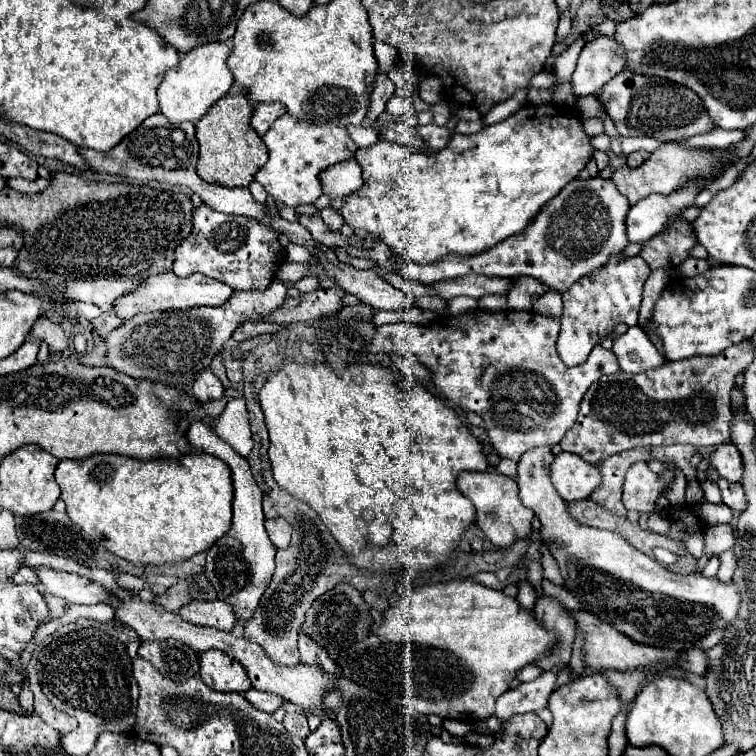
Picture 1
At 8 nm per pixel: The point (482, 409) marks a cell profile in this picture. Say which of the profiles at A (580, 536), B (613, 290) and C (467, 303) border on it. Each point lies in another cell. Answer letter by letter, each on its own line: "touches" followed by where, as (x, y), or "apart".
A: touches (532, 448)
B: touches (559, 354)
C: touches (463, 313)

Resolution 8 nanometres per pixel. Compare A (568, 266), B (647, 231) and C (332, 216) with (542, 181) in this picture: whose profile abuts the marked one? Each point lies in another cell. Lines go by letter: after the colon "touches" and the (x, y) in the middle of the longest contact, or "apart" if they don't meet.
A: touches (490, 247)
B: apart
C: touches (342, 217)

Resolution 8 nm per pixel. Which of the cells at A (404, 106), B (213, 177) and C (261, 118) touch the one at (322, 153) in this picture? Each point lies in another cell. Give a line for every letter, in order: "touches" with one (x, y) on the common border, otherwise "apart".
A: apart
B: touches (267, 158)
C: touches (274, 123)

